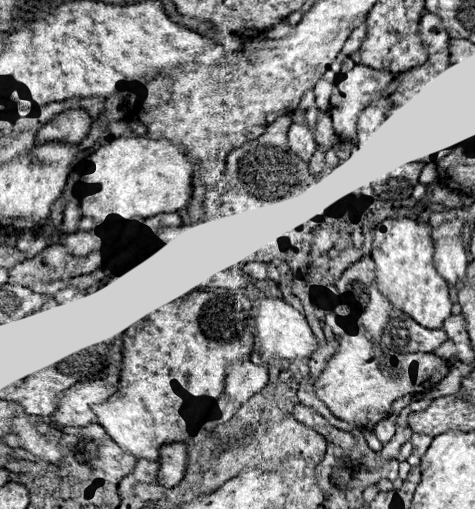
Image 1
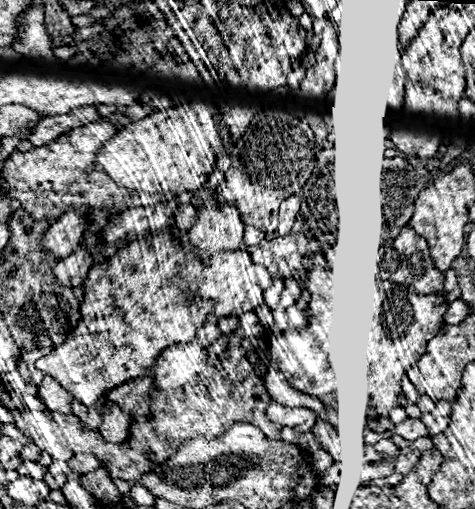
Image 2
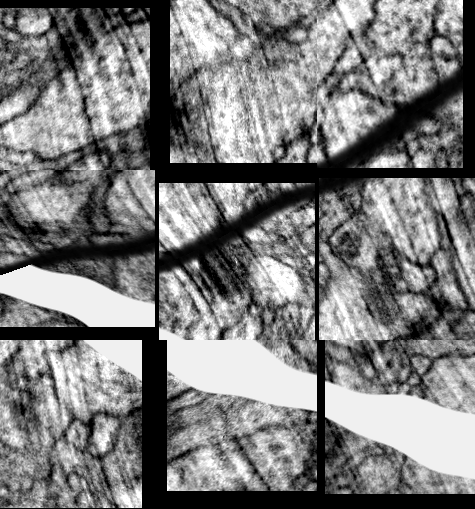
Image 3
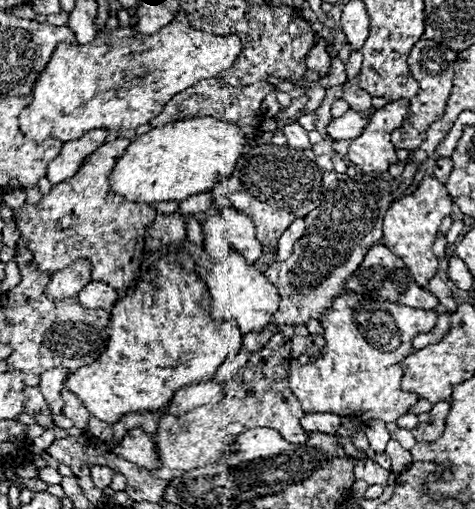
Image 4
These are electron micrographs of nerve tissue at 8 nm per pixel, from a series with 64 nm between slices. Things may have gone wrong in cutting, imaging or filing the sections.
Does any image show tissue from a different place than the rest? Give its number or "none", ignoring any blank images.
none

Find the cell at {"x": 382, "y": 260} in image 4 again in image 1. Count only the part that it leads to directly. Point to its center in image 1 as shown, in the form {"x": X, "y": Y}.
{"x": 377, "y": 320}

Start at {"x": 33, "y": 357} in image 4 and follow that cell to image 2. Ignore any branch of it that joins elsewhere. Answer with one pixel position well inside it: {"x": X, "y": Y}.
{"x": 21, "y": 307}

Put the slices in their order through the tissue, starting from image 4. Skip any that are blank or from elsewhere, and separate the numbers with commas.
4, 2, 3, 1

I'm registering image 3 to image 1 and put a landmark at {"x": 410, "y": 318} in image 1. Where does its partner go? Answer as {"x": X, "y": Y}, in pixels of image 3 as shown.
{"x": 399, "y": 254}

